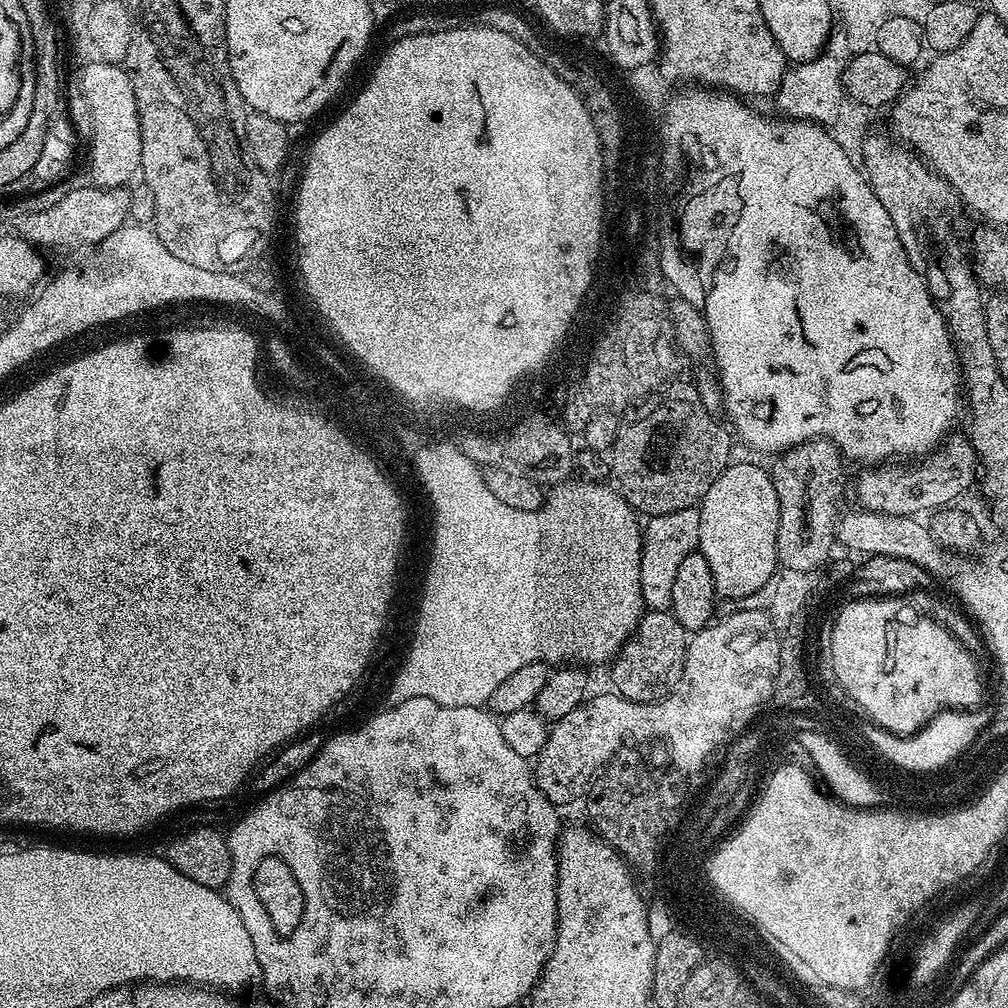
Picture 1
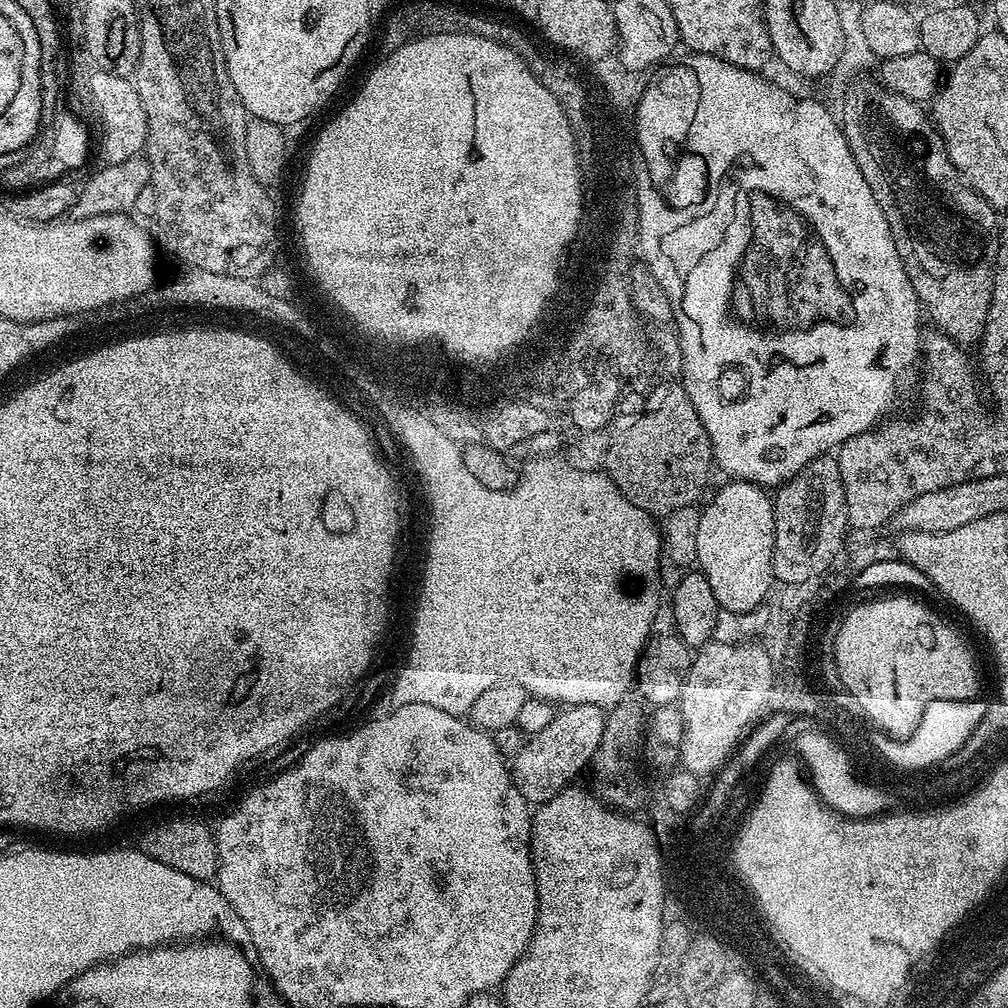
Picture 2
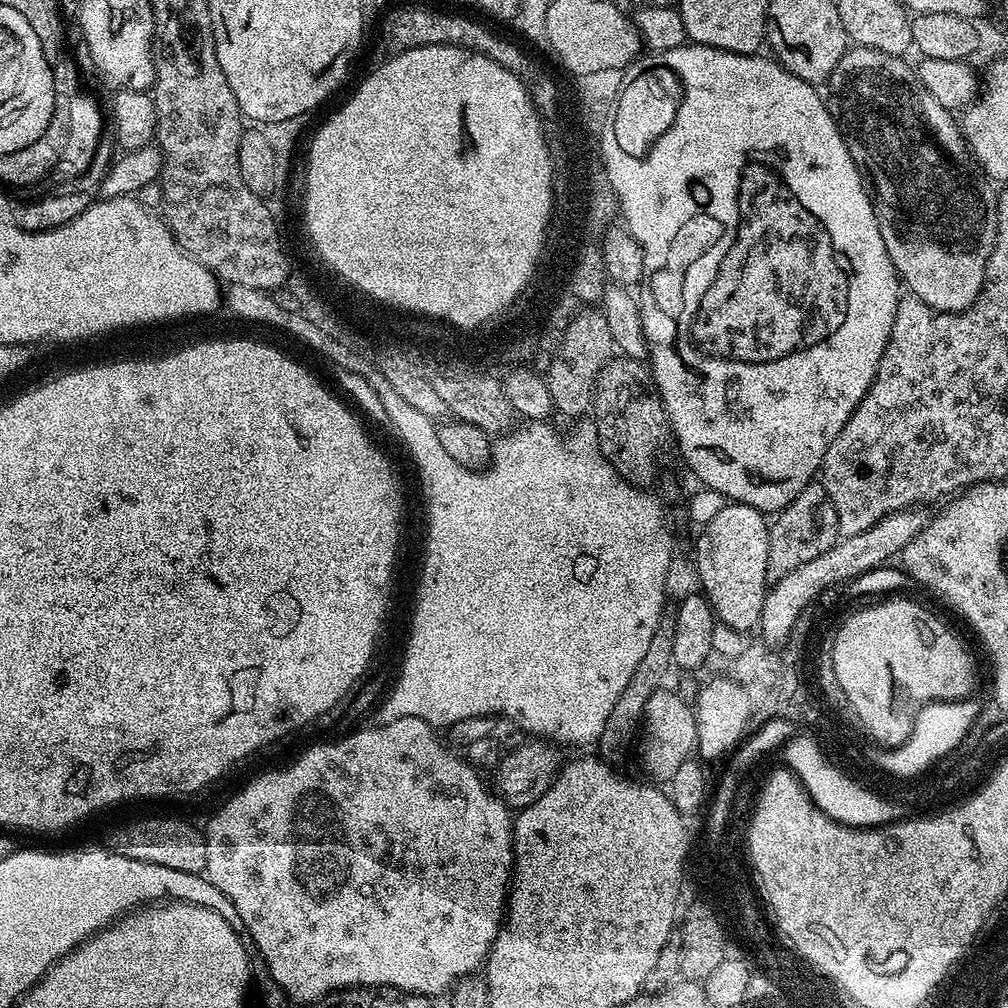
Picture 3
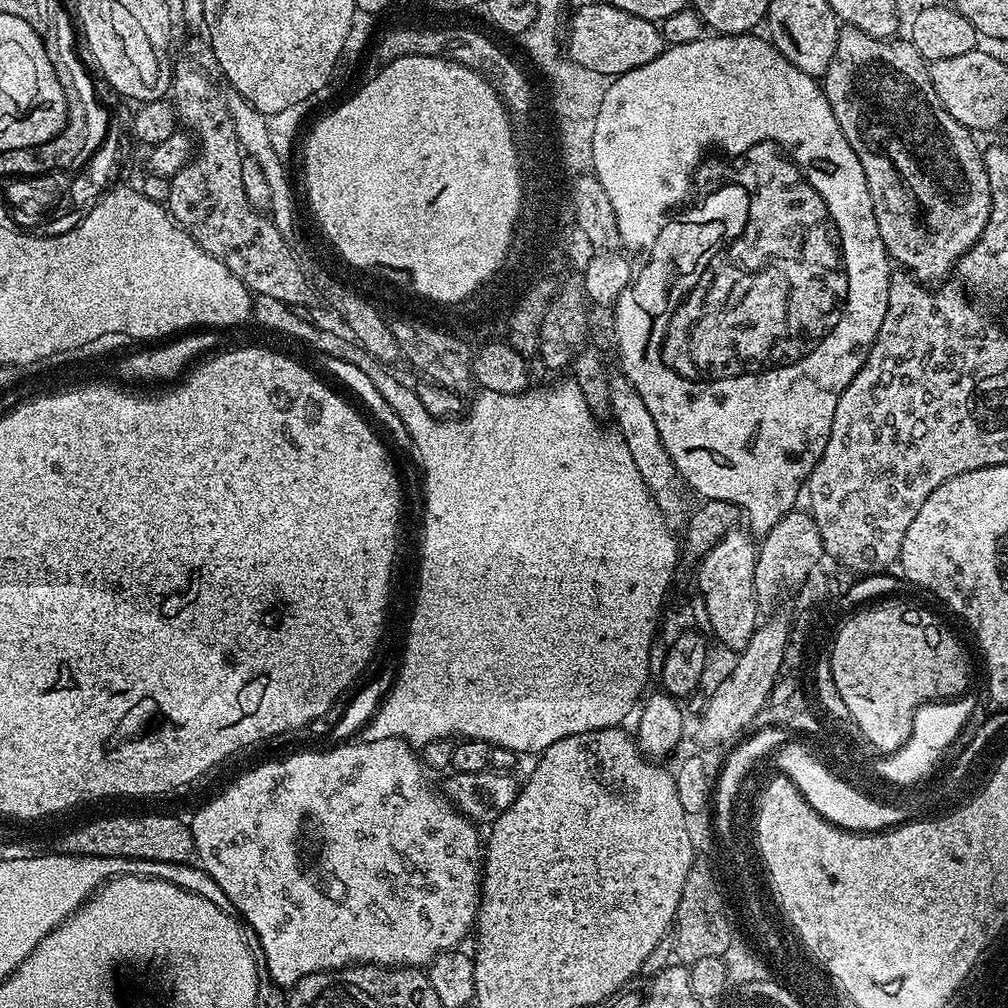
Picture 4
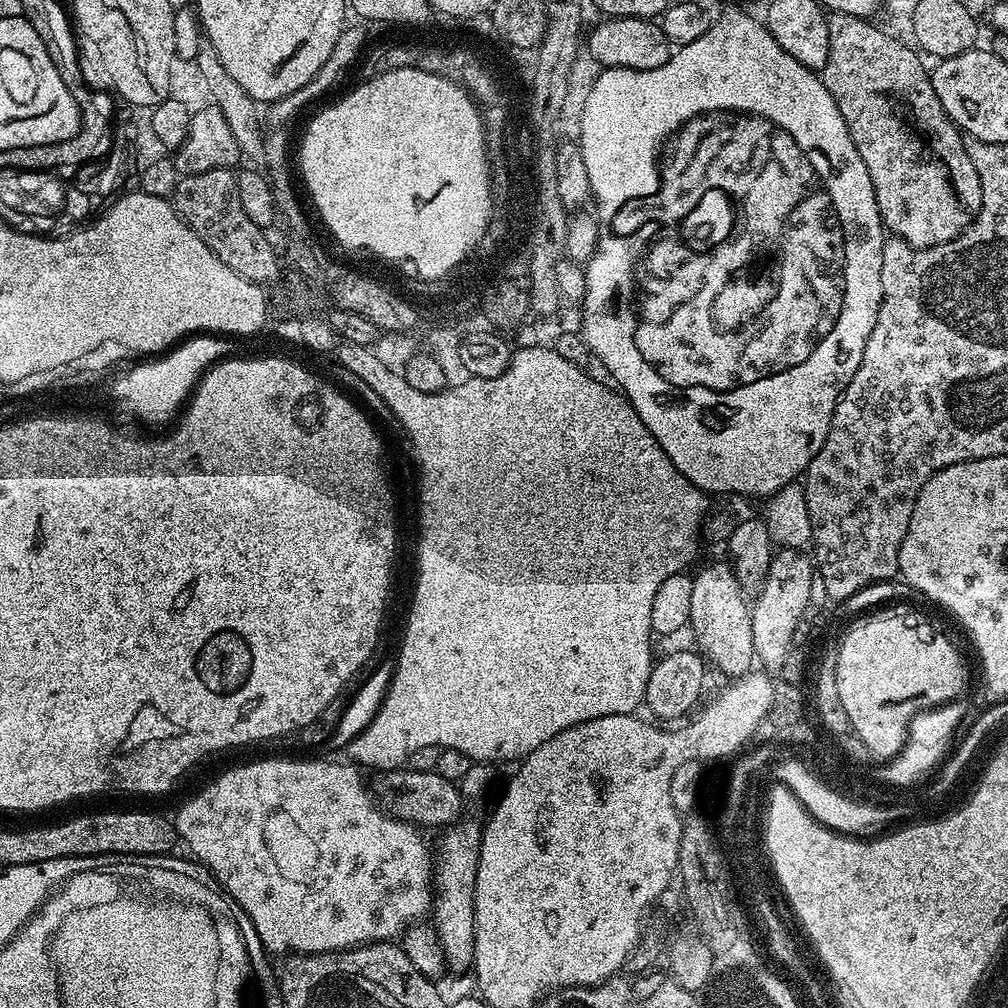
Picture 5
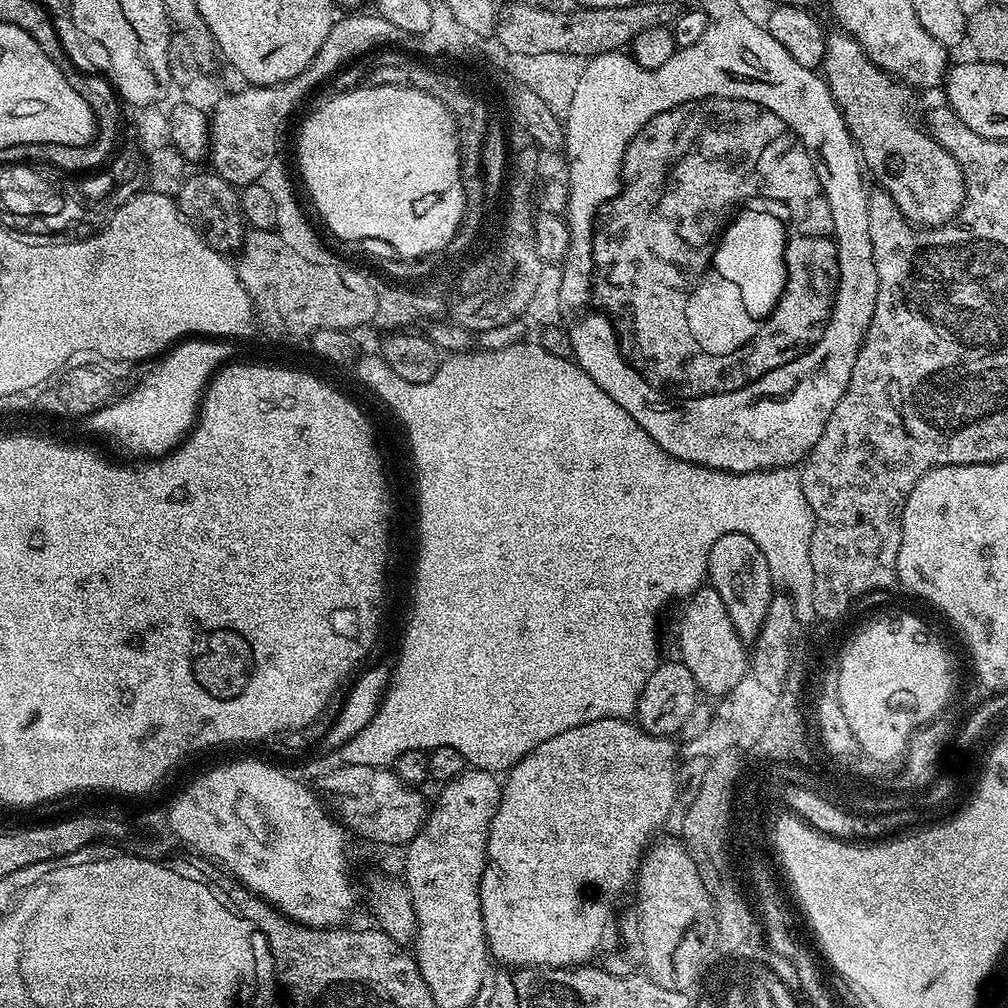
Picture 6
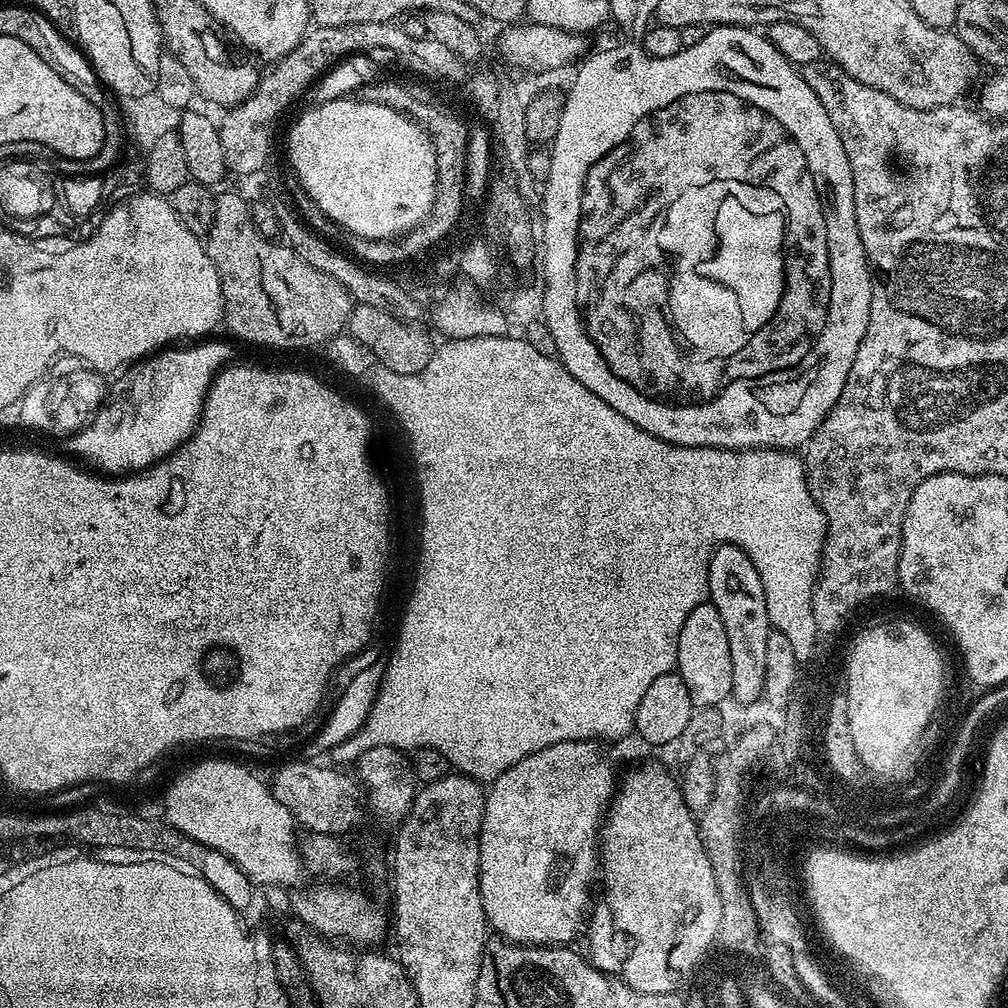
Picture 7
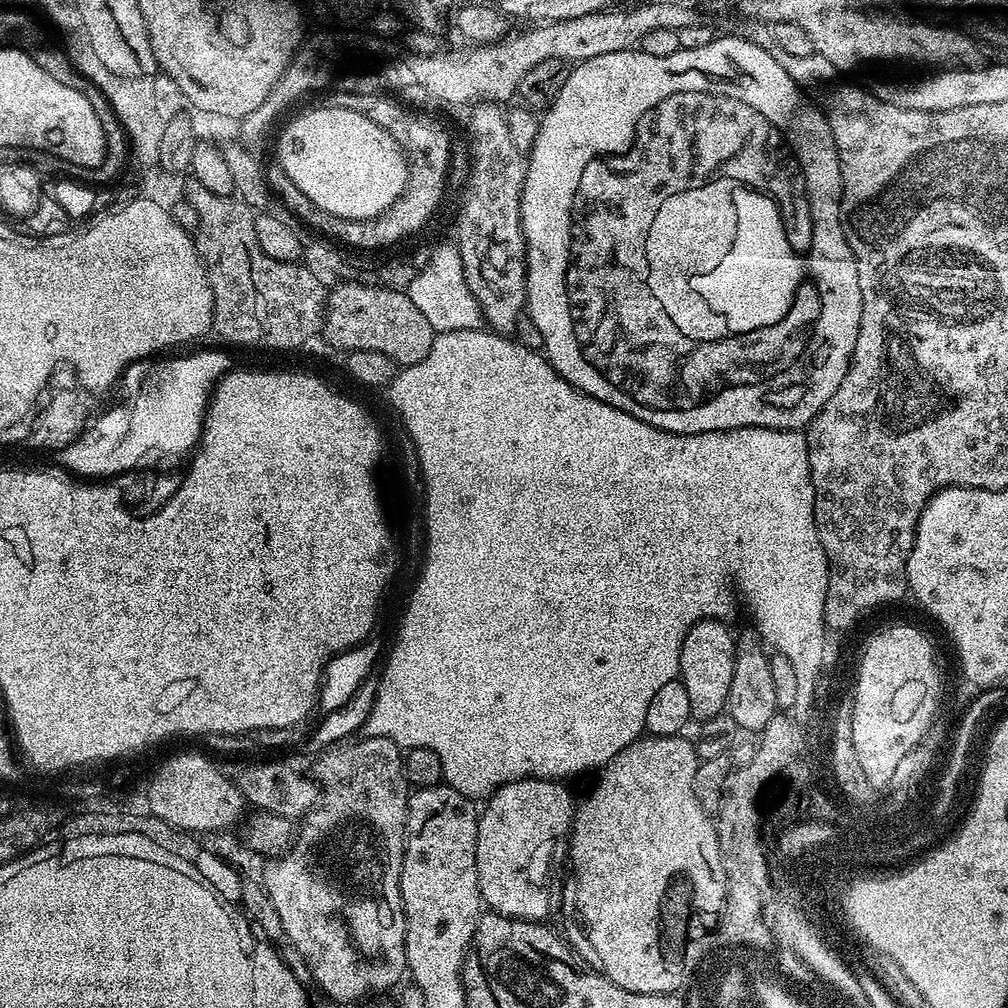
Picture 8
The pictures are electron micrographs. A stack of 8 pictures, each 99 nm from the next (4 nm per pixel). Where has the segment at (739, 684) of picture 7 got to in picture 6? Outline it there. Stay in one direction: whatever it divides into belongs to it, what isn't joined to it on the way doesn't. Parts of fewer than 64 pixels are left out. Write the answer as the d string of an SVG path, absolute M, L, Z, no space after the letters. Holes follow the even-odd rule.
M726 534L714 542L708 555L707 583L718 590L730 622L734 622L738 638L754 642L766 622L766 610L770 610L771 590L774 587L770 566L766 566L766 554L746 534Z

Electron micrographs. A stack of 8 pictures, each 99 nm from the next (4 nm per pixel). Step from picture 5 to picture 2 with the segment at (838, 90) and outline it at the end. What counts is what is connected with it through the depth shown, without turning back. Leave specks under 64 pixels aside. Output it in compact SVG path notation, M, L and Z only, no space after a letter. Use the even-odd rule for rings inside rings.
M879 89L860 90L854 94L853 98L850 98L848 109L845 111L845 120L848 126L848 134L845 138L850 146L850 154L856 152L854 162L858 162L858 170L862 170L862 178L866 178L866 186L870 186L874 199L878 201L878 206L882 206L882 214L886 214L886 222L890 225L890 234L894 238L894 246L898 246L898 258L902 258L902 266L914 286L921 309L926 313L927 319L929 316L940 327L937 329L952 339L955 344L976 346L979 345L984 336L986 318L992 301L992 276L996 273L996 251L1000 245L1002 224L1001 221L996 221L997 209L991 208L977 192L968 187L959 170L950 162L943 138L936 131L935 124L926 115L925 109L923 112L920 108L923 107L917 101L906 98L902 94L888 96L884 95L884 92L880 92Z

